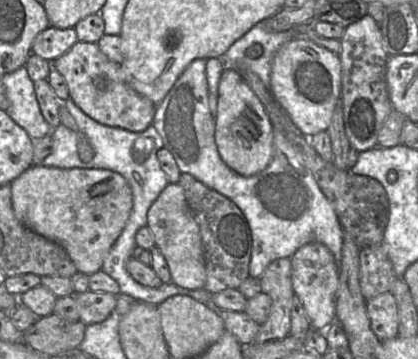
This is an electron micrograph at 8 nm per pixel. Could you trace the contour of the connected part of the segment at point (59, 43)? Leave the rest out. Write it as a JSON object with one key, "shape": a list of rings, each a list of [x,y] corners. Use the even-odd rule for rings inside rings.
{"shape":[[[49,26],[35,37],[31,53],[52,62],[66,53],[77,41],[74,27],[59,29]]]}

